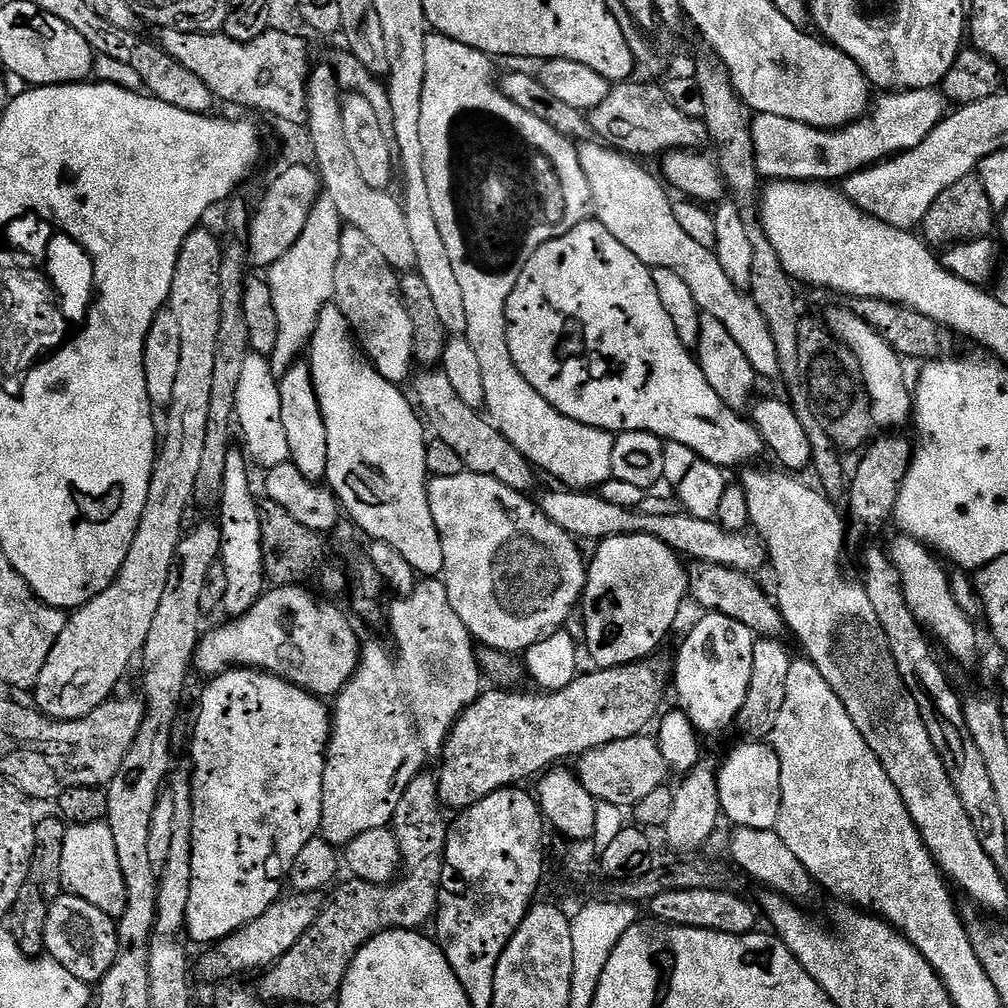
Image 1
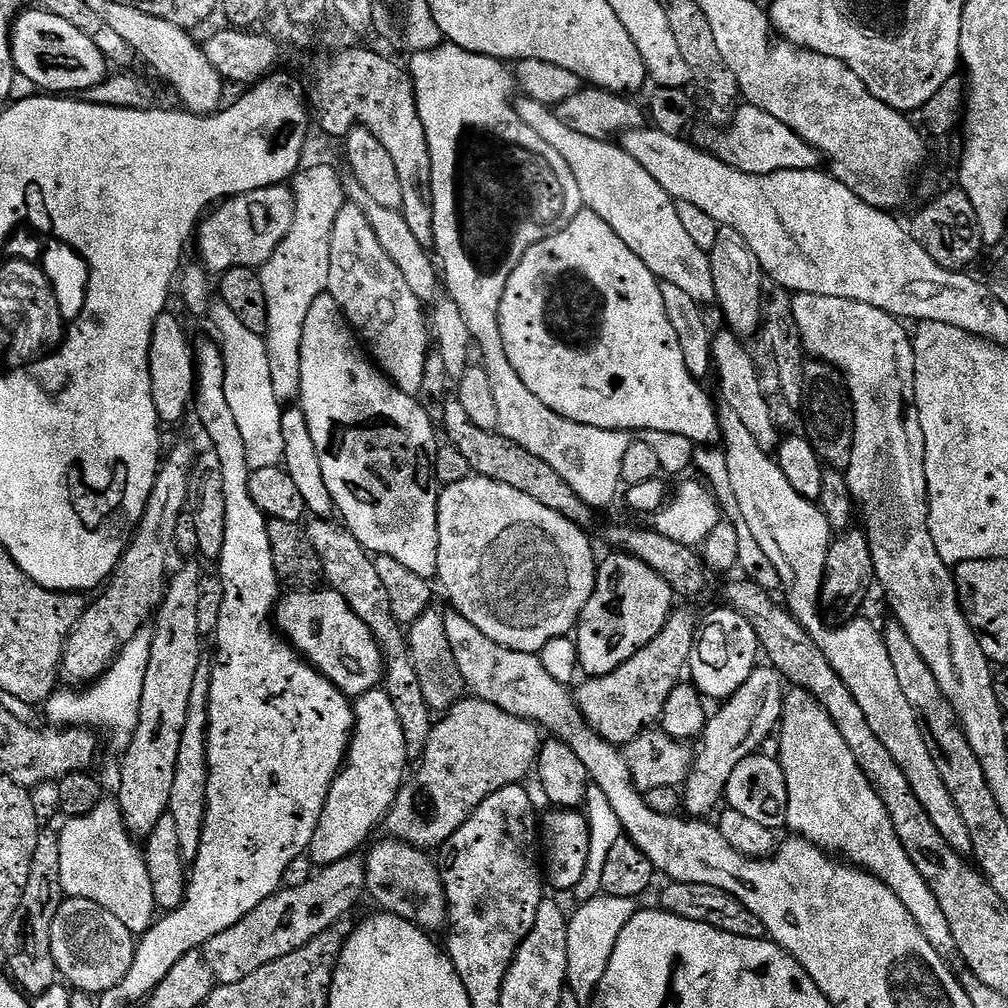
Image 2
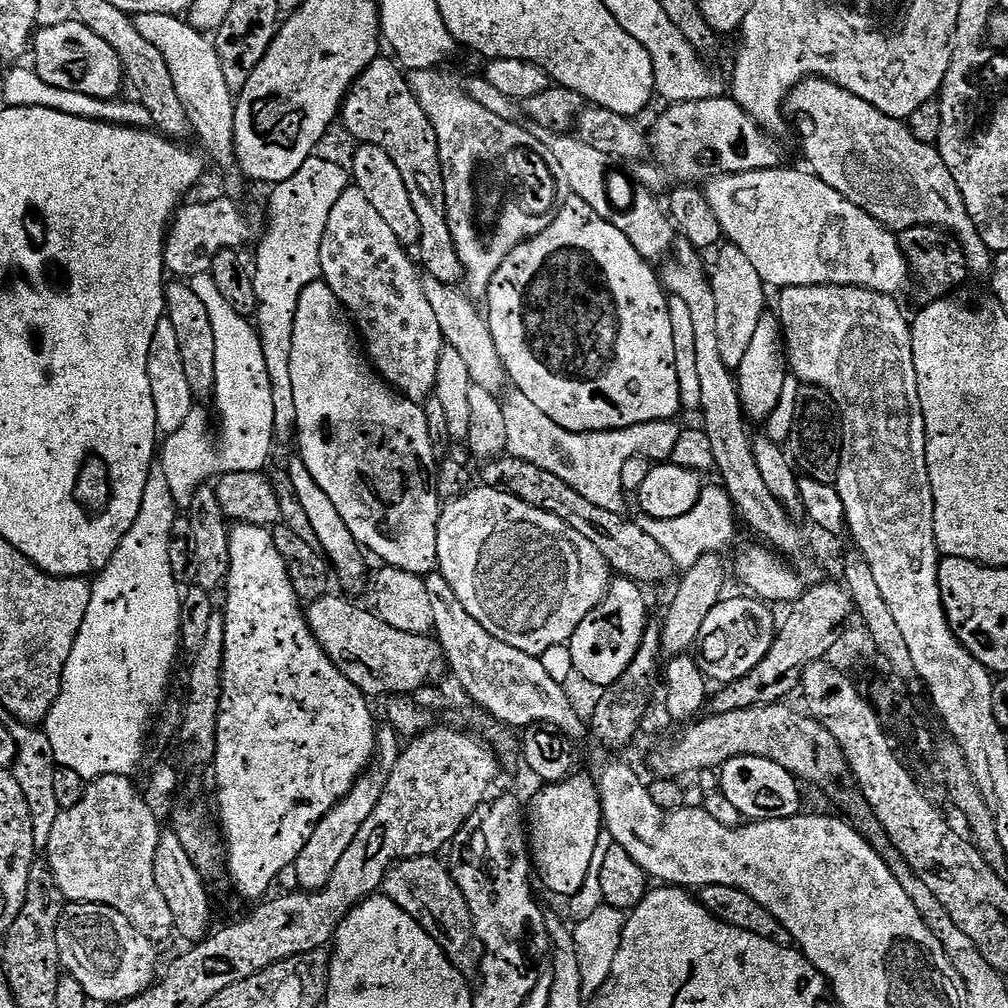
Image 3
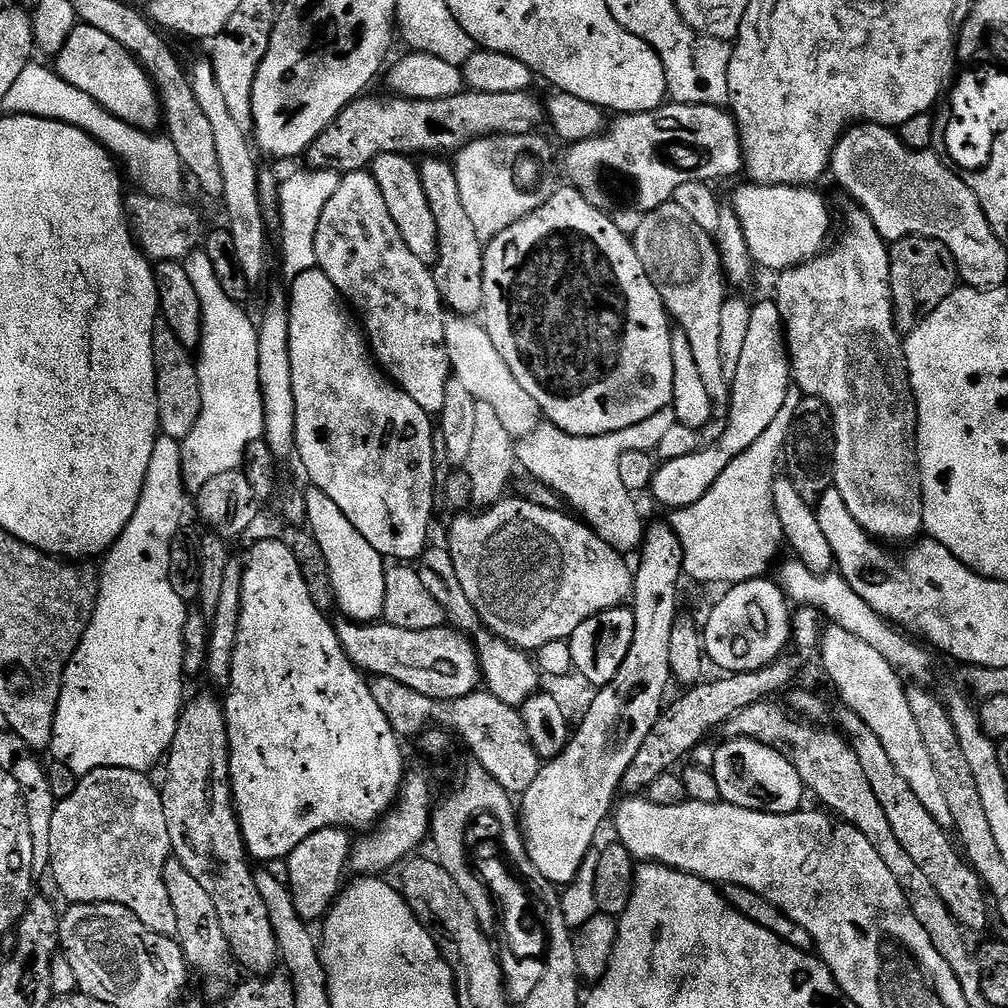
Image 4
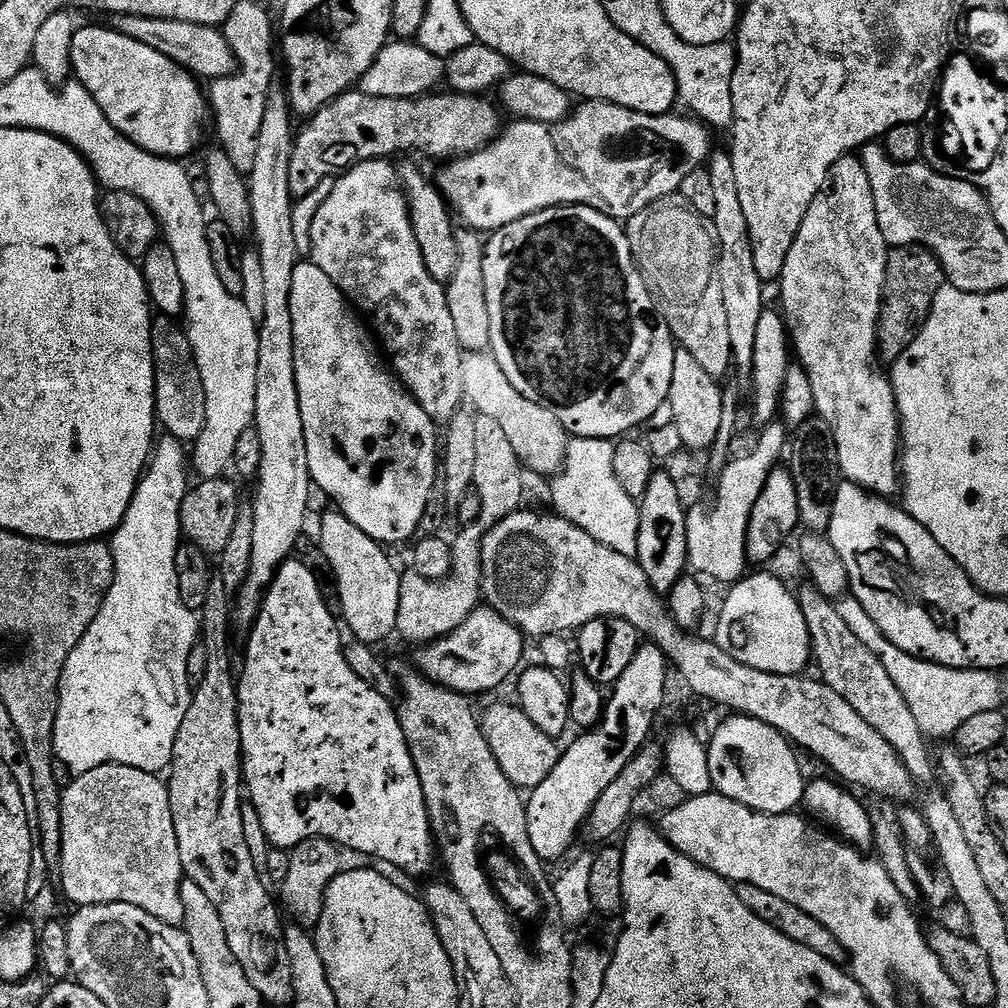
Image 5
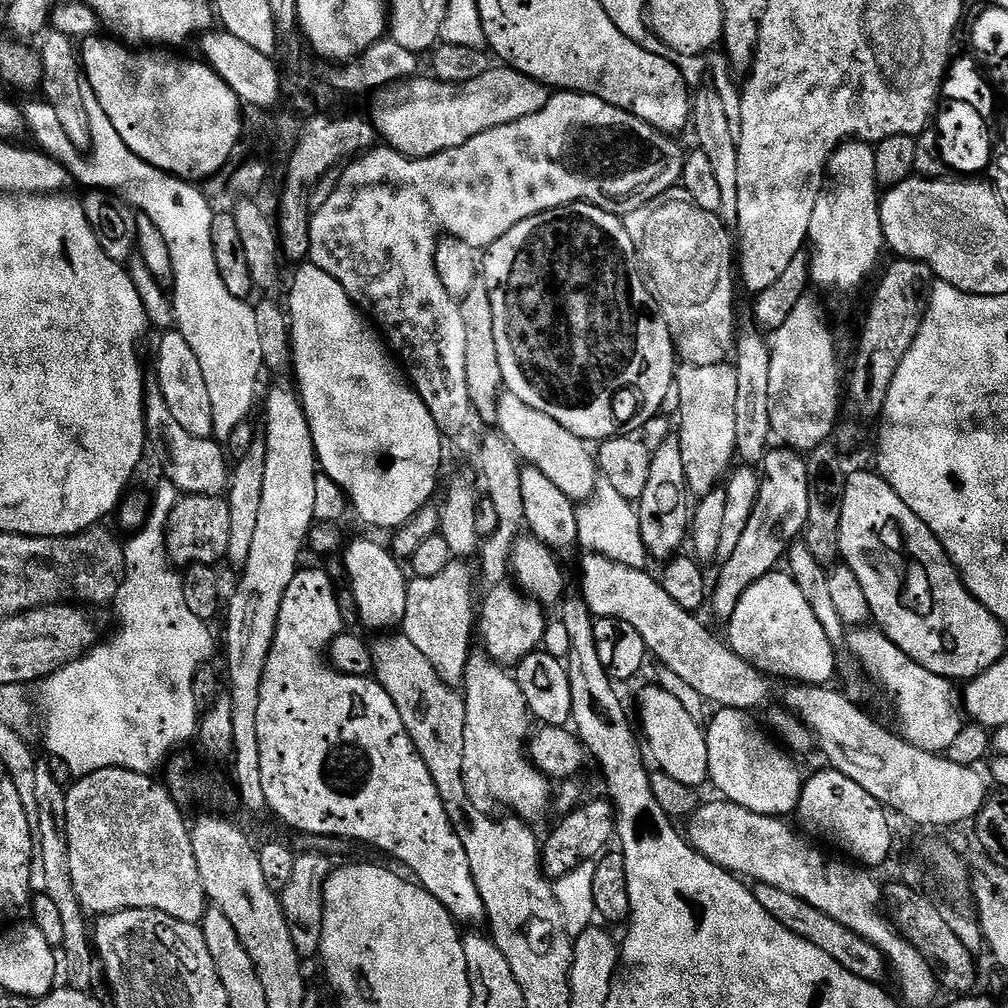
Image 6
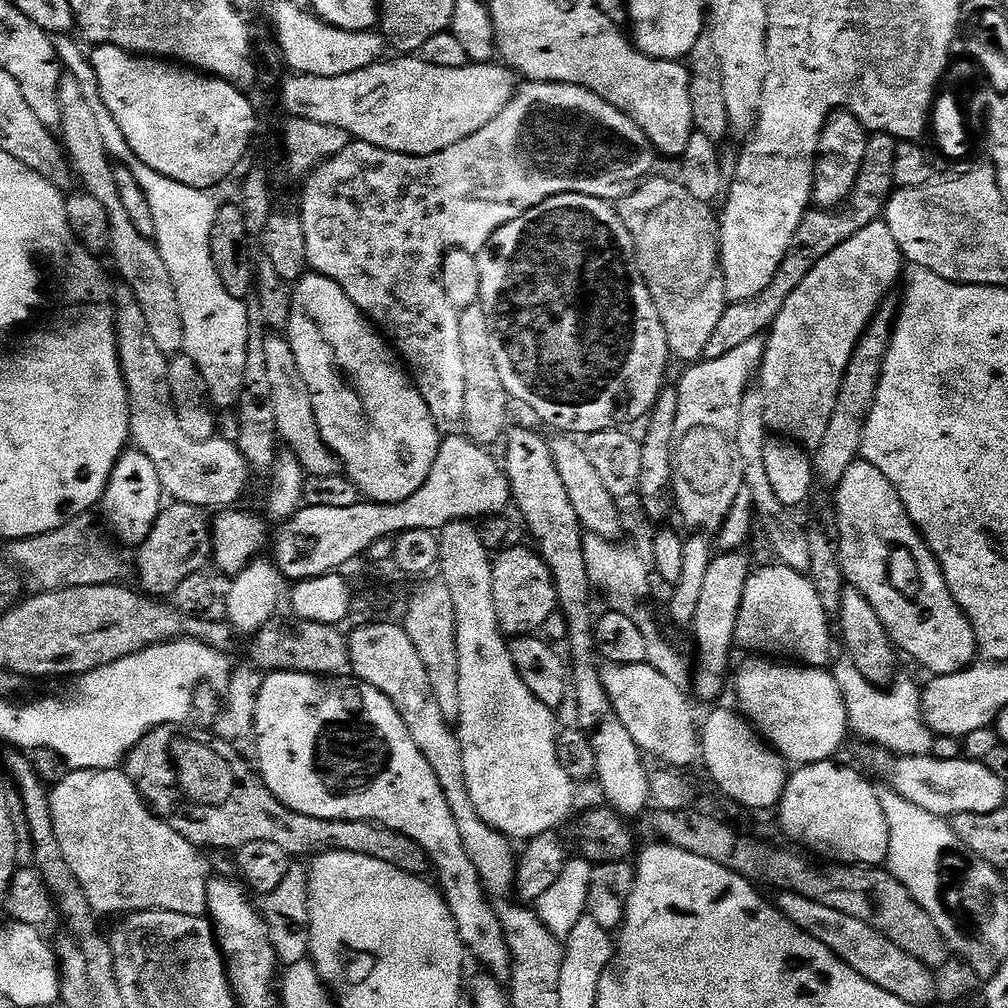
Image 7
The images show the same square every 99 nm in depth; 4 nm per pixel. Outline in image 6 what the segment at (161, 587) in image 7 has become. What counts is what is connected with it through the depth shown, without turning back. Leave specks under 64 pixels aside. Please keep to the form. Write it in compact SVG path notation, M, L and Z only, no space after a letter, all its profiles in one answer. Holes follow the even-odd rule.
M206 494L181 495L172 510L165 534L168 559L176 566L194 564L215 565L228 555L230 542L230 506L223 495Z

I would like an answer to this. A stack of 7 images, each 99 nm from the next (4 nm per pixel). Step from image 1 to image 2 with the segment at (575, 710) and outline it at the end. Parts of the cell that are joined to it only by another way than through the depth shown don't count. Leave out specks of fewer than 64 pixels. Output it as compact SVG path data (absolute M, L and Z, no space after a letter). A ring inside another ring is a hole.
M677 607L664 623L664 629L646 646L642 646L634 658L610 674L585 679L585 684L575 689L581 714L603 740L627 746L659 721L664 713L666 698L670 698L670 690L685 679L692 659L692 647L696 645L697 624L698 616L696 620L690 609ZM461 698L443 713L433 723L432 733L430 734L429 741L426 742L425 753L422 754L420 760L415 765L414 771L405 779L404 783L400 786L400 793L396 795L396 801L392 804L392 809L386 817L386 828L388 824L387 835L397 840L403 840L406 844L413 844L421 850L436 850L440 845L448 841L452 835L464 825L470 817L474 814L474 810L478 810L478 806L482 806L482 802L486 802L486 798L490 798L490 794L494 794L498 790L505 788L507 784L520 784L524 779L535 769L537 765L537 756L540 752L542 743L541 729L533 724L530 720L523 720L514 714L508 714L506 710L500 710L498 706L494 706L494 702L486 702L485 700L477 700L475 698Z

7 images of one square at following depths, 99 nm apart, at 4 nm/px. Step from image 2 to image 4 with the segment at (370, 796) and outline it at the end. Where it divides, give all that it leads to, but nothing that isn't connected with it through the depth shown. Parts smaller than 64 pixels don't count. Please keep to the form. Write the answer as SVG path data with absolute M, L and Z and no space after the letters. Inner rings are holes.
M343 828L318 830L310 834L310 838L301 842L286 858L290 870L288 888L291 889L297 914L303 921L323 921L333 904L336 903L336 898L340 895L342 885L345 883L344 868L346 872L354 847L353 837L348 836L351 835Z

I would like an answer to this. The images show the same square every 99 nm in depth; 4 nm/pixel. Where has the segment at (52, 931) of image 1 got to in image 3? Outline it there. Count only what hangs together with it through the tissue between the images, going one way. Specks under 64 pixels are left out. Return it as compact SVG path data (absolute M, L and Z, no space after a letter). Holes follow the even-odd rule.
M69 903L65 907L63 914L60 916L60 925L58 926L58 950L60 951L60 963L63 971L69 977L77 979L82 984L82 988L88 995L89 1001L100 1004L116 1004L123 1005L125 1000L141 996L147 988L151 988L157 983L158 975L156 976L156 948L157 945L150 938L146 938L146 934L142 934L142 930L138 930L134 926L134 922L130 922L130 918L126 918L126 914L122 914L118 910L114 910L110 906L102 906L101 904L73 904Z

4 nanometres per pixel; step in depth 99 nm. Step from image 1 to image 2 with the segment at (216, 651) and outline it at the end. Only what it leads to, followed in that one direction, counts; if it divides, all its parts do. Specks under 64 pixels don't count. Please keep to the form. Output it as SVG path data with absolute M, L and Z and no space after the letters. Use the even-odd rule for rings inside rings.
M332 588L289 591L276 605L274 624L301 657L345 696L359 698L381 687L385 674L380 644L370 626L366 626L352 612L342 594Z

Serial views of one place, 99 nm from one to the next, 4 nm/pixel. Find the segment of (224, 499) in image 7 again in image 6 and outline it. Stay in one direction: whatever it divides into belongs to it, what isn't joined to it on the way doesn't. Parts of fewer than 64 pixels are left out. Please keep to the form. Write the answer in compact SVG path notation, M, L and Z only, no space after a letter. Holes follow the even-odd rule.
M154 382L144 389L144 426L147 439L156 443L156 448L164 459L163 475L180 494L219 496L227 489L230 464L224 461L225 449L215 439L186 434L186 430L174 422L162 390Z

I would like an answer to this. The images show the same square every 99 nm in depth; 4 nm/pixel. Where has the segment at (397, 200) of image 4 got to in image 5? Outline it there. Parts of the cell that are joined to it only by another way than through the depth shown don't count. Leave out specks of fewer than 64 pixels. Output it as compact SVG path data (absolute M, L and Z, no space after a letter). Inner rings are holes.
M400 164L400 183L408 197L414 226L414 238L418 238L418 250L422 250L422 262L426 262L426 270L430 270L430 278L439 284L447 285L454 278L458 266L457 229L452 228L453 213L450 205L431 179L428 180L412 164Z

